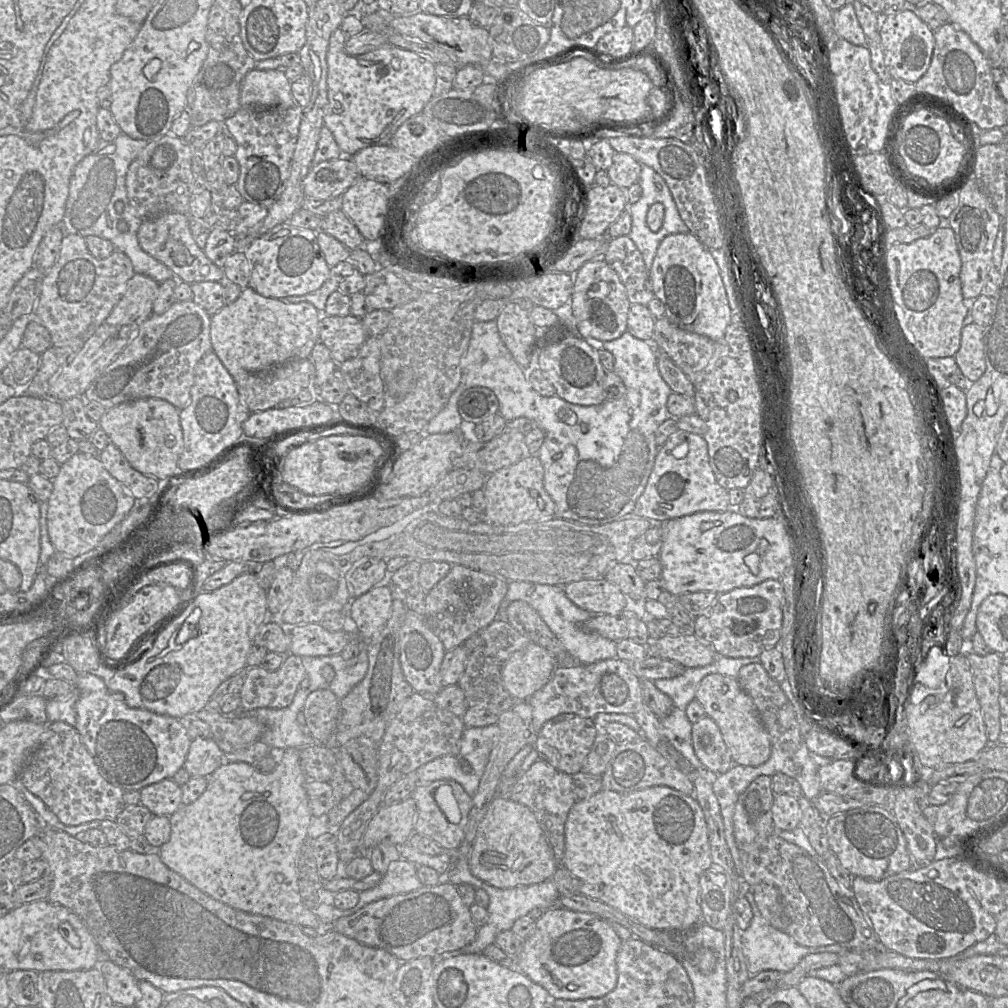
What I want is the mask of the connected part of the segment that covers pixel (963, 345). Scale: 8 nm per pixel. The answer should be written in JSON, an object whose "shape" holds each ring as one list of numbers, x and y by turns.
{"shape":[[975,323,964,325,959,350,954,355,962,374,972,382,986,370,983,329]]}

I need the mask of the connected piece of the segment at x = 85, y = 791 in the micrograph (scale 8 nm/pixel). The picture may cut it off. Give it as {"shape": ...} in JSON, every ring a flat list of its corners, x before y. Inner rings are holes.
{"shape":[[62,721,47,724,47,729,40,737,36,748,27,757,18,780,27,790,39,797,63,824,70,826,94,820,116,820,127,805,124,801,124,790,109,783,99,773,76,727]]}

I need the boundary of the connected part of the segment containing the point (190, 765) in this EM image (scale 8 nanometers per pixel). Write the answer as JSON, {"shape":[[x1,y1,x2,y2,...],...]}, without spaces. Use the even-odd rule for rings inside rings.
{"shape":[[212,738,191,741,183,765,190,777,209,777,225,762,225,754]]}

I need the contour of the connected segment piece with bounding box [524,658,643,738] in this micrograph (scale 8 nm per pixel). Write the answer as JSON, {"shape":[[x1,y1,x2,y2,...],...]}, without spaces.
{"shape":[[619,658,590,664,558,665,548,682,524,700,532,709,532,727,536,738,548,720,563,713,574,713,592,719,599,713,633,715,635,706,643,702,640,682,641,679,631,665]]}

